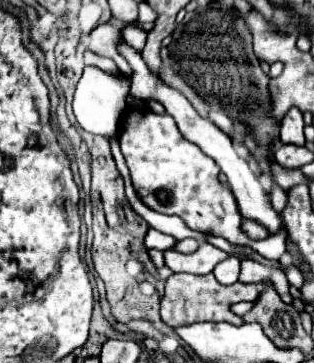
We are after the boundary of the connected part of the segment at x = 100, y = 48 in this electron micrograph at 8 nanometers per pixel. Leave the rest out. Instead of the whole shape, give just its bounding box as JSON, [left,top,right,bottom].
[87,23,131,75]

